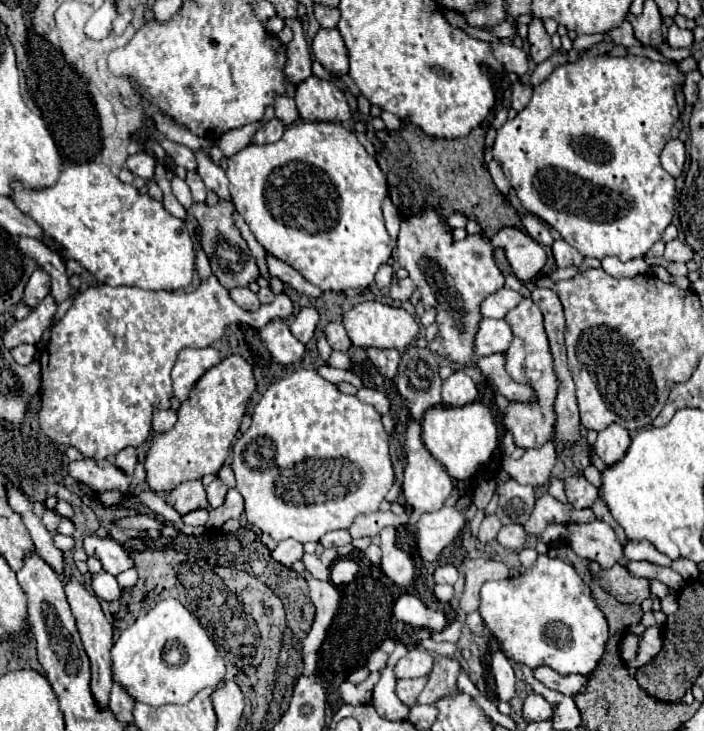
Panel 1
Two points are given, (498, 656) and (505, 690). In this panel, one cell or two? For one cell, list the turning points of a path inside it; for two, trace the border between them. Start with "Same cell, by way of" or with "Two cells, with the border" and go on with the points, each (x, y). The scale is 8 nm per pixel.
Same cell, by way of (500, 673)

